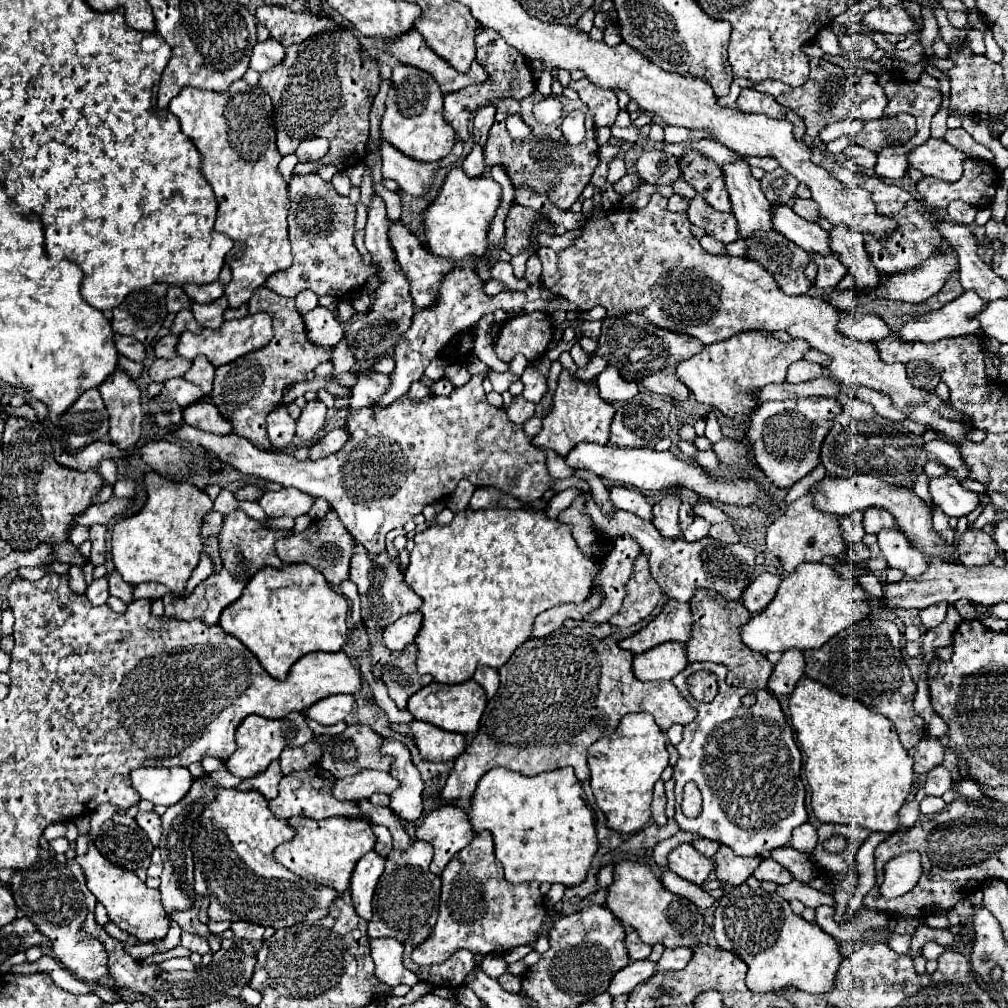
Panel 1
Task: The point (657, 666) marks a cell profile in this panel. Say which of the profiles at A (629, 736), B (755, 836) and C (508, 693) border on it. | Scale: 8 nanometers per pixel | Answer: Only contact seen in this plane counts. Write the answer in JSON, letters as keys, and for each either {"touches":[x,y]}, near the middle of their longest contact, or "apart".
{"A":"apart","B":{"touches":[679,672]},"C":{"touches":[644,680]}}

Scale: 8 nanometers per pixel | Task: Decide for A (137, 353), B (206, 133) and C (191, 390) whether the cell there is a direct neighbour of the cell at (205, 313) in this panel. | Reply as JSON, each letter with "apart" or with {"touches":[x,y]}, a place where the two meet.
{"A":"apart","B":{"touches":[226,300]},"C":"apart"}

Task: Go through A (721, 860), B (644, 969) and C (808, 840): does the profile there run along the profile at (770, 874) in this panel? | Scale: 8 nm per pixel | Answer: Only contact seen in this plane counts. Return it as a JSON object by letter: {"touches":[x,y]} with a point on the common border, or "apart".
{"A":{"touches":[757,866]},"B":"apart","C":"apart"}

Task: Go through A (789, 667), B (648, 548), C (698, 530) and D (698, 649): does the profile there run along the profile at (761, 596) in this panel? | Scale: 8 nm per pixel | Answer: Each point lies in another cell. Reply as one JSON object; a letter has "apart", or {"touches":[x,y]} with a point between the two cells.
{"A":"apart","B":{"touches":[746,586]},"C":"apart","D":{"touches":[745,606]}}

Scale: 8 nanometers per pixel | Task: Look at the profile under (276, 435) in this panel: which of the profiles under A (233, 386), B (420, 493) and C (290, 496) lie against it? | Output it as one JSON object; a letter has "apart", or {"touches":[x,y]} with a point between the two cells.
{"A":{"touches":[266,426]},"B":{"touches":[279,450]},"C":"apart"}

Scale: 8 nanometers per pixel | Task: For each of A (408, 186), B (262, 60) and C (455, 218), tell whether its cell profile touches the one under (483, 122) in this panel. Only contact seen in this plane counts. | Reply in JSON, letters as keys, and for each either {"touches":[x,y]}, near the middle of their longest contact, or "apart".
{"A":"apart","B":"apart","C":"apart"}

